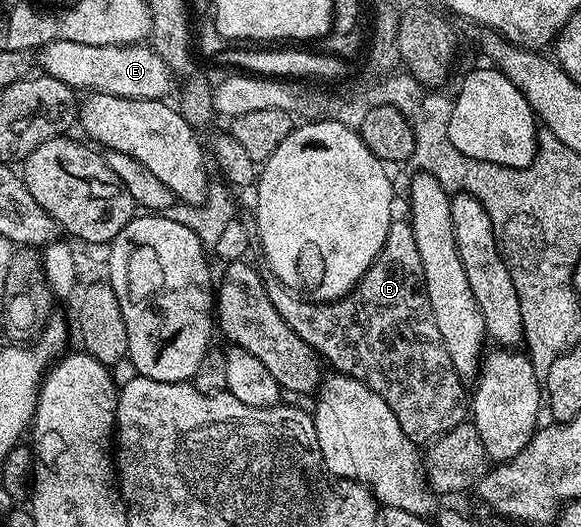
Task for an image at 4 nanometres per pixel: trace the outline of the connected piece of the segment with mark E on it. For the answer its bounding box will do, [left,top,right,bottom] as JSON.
[40,41,176,99]

